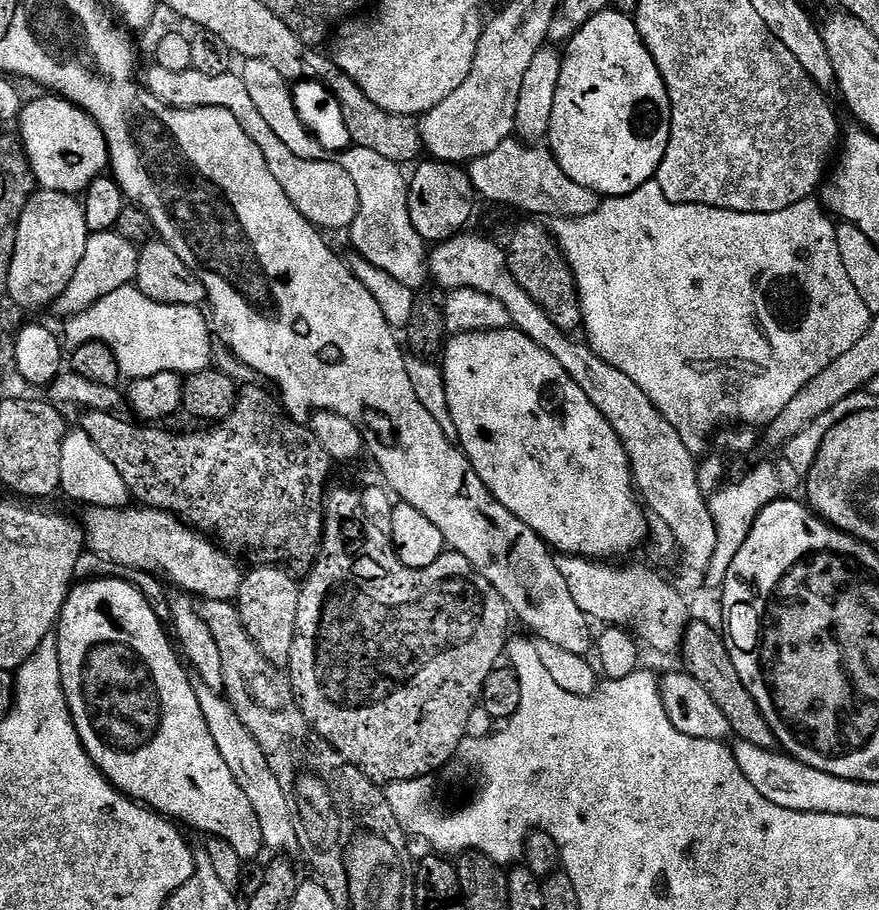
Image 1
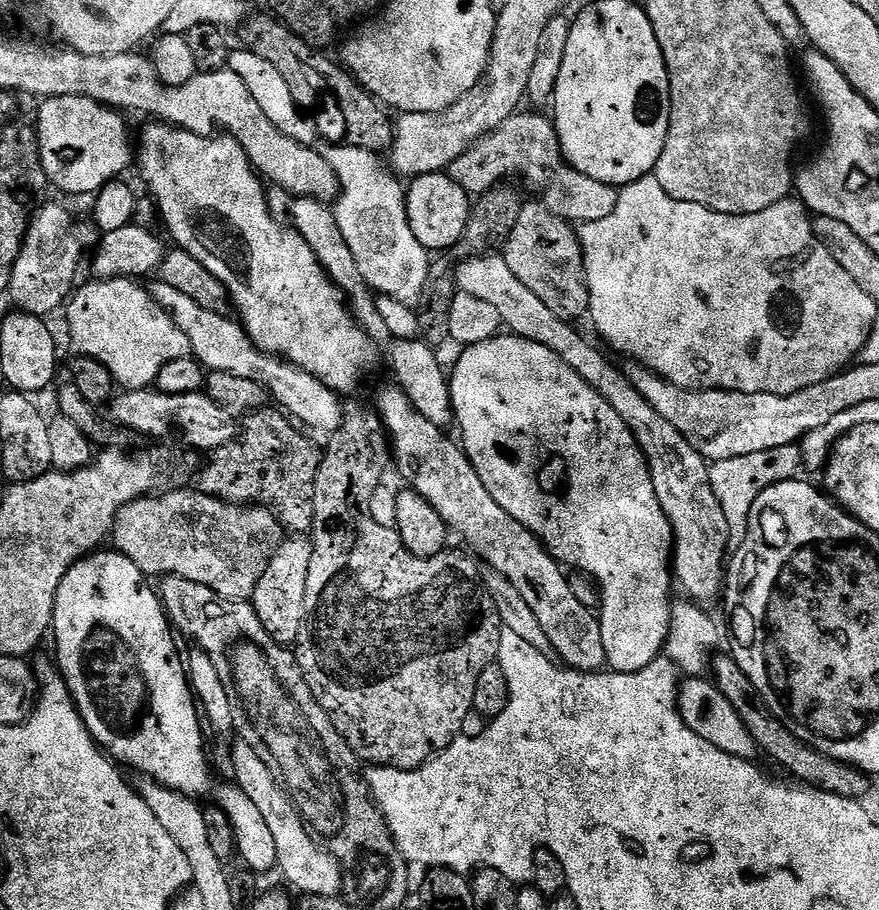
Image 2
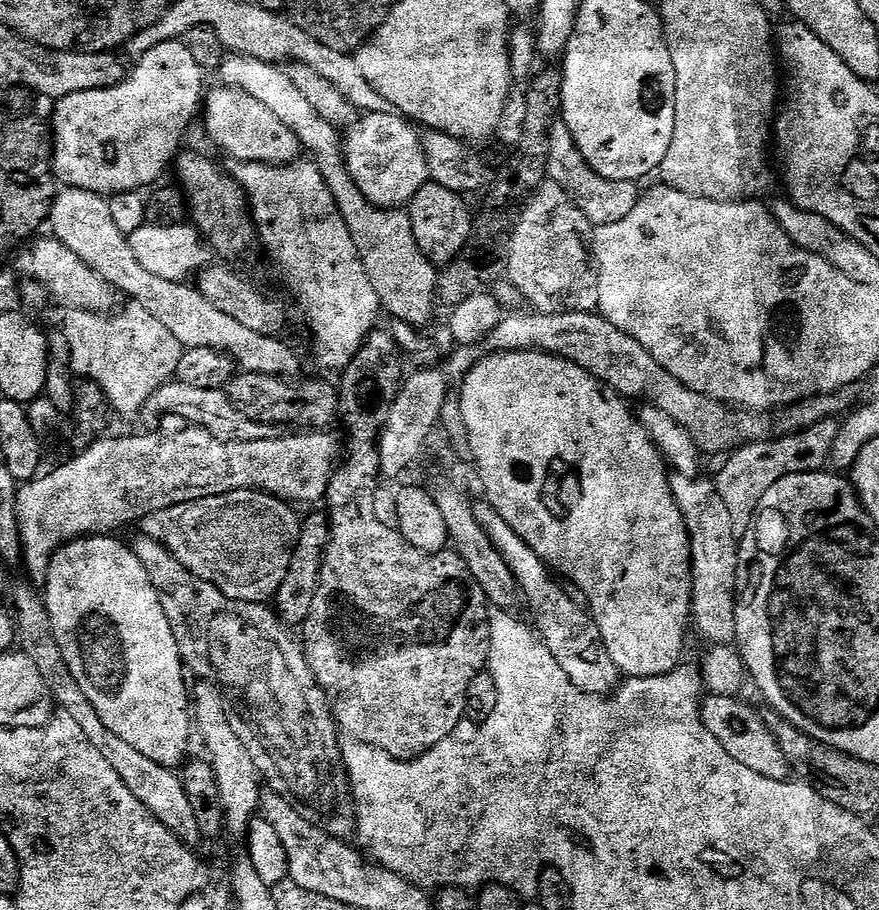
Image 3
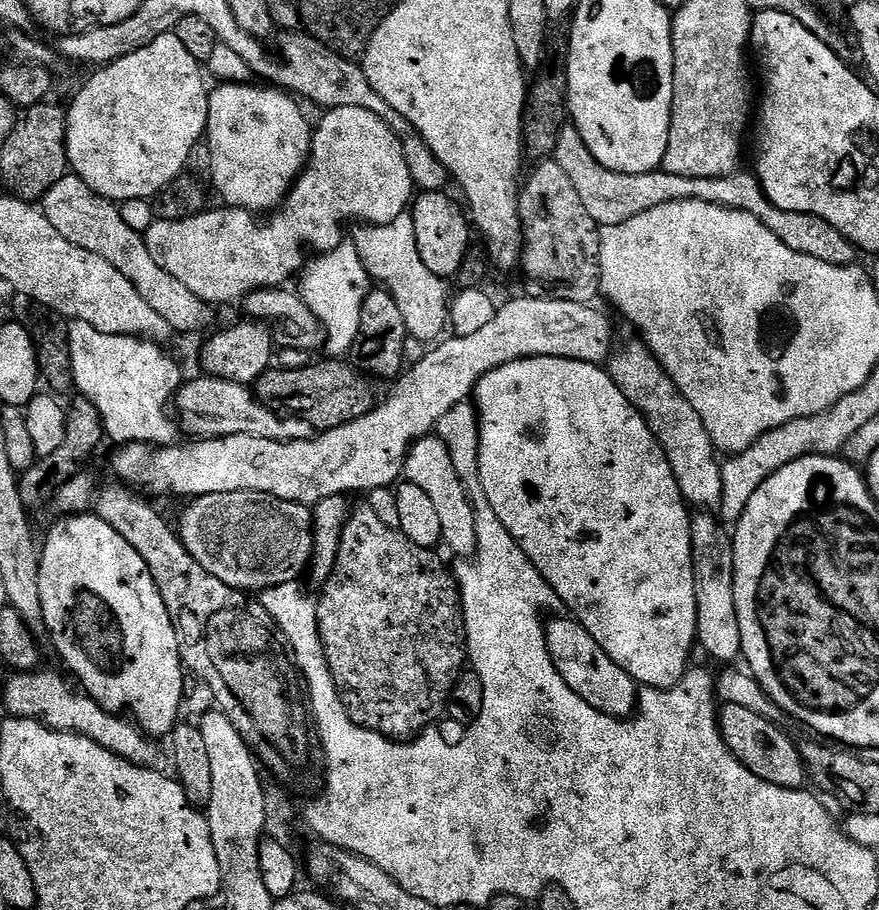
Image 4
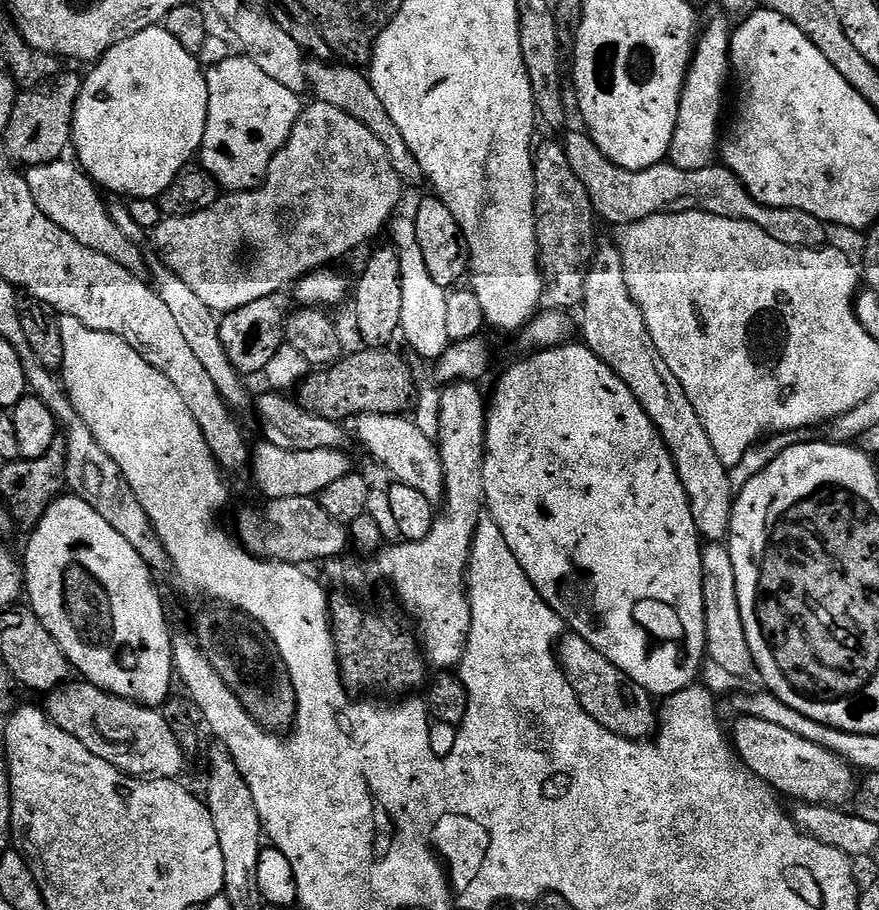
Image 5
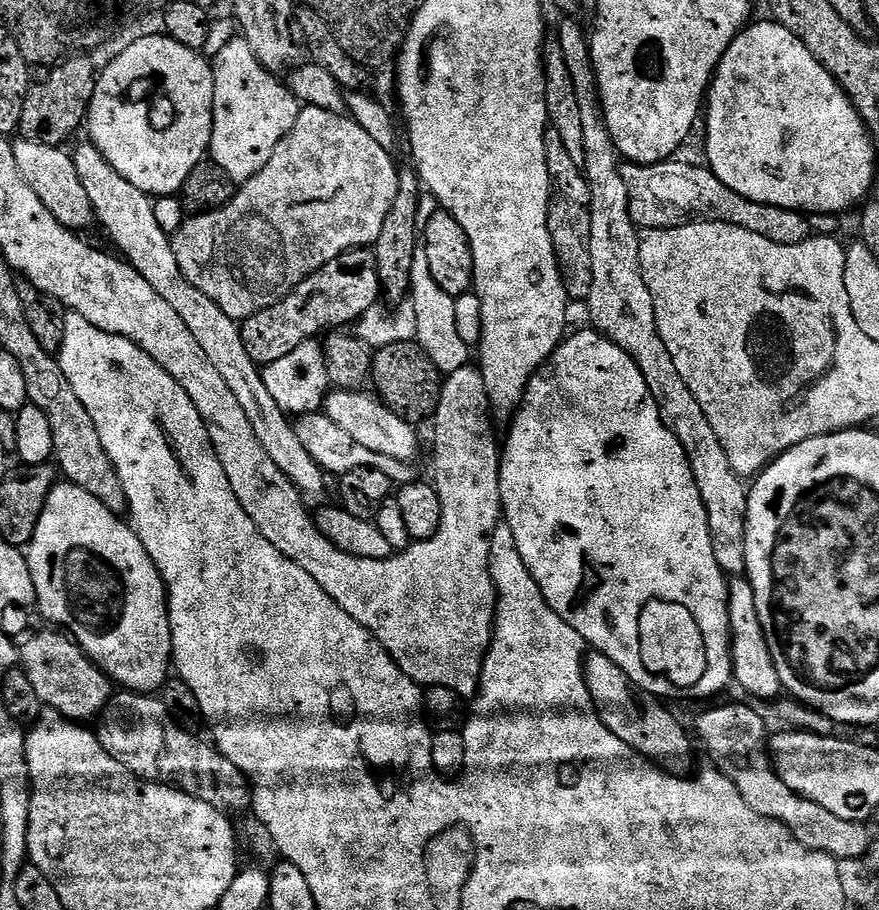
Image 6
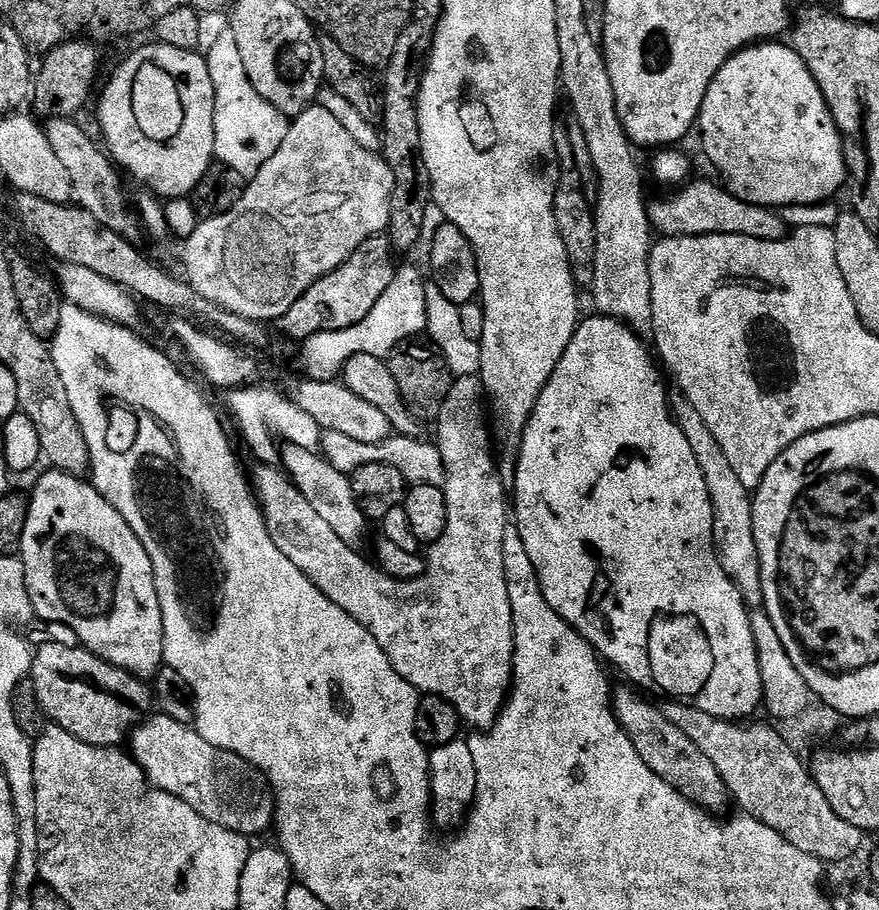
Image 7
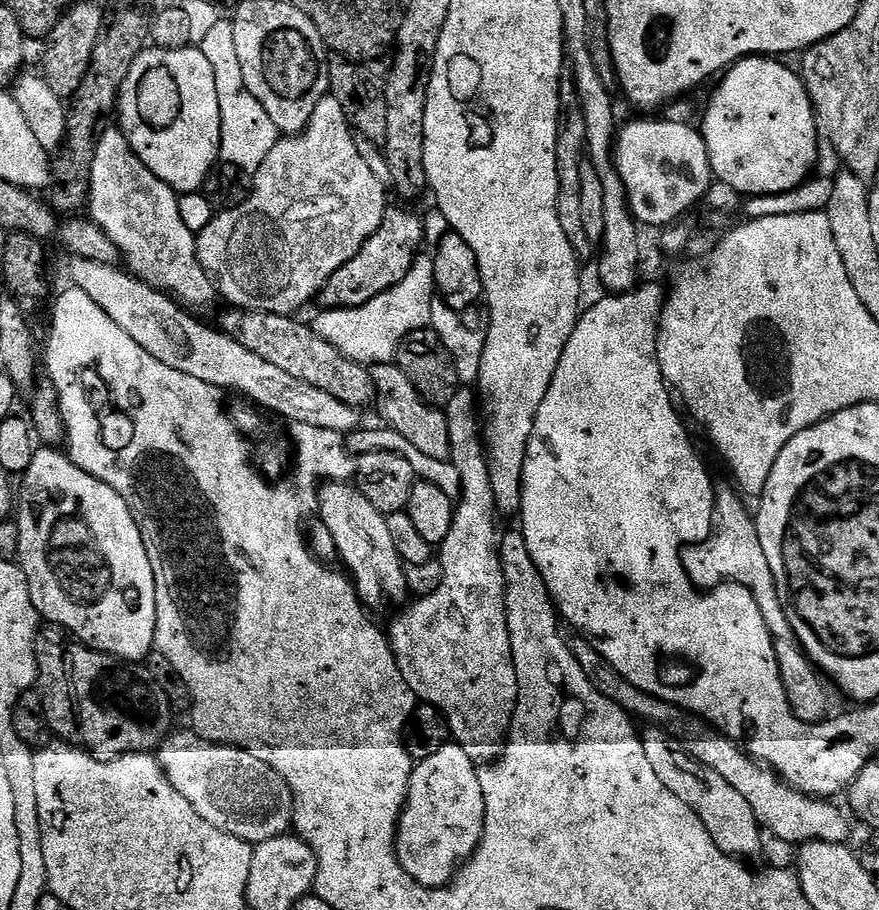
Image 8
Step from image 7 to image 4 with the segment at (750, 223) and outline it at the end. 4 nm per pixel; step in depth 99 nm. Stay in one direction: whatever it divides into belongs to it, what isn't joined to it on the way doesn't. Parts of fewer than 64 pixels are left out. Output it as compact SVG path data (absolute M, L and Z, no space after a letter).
M565 126L562 134L558 134L554 159L558 166L562 166L562 170L566 170L570 182L574 182L574 190L578 190L582 206L586 206L590 218L594 218L598 226L618 226L618 222L638 218L638 214L646 214L646 210L654 210L654 206L662 206L666 202L698 200L750 213L781 238L786 246L798 253L808 254L812 258L840 267L851 267L857 261L856 246L836 227L812 212L777 208L770 203L764 189L760 187L760 179L751 171L738 170L733 176L722 178L682 178L678 174L663 170L646 174L618 174L614 170L606 170L606 166L602 166L602 162L598 162L598 158L594 158L594 154L586 150L586 142L582 142L582 134L578 134L575 126Z

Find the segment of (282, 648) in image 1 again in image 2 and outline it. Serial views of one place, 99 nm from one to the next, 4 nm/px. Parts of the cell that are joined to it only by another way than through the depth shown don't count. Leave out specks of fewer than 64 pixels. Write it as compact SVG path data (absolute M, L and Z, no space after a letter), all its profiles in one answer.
M296 534L285 539L278 546L274 558L270 558L270 566L266 566L266 574L258 578L258 586L250 601L252 609L258 614L262 626L266 626L266 634L274 638L274 642L285 646L295 645L300 631L306 628L306 609L310 604L310 593L306 586L306 578L310 570L312 542L307 535Z

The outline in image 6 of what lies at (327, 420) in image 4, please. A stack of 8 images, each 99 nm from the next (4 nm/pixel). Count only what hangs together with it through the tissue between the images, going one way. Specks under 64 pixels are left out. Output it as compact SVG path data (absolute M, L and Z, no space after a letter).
M402 341L379 349L372 357L371 383L376 384L375 391L382 403L406 423L420 426L423 420L431 421L435 417L440 401L442 374L420 349L419 344Z

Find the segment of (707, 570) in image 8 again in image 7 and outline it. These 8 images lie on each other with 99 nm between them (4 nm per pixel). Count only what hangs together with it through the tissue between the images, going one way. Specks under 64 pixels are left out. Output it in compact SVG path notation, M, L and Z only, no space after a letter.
M679 390L671 393L670 407L676 418L676 424L690 441L690 450L694 450L694 458L698 458L698 466L702 466L702 478L706 478L706 490L710 490L712 543L716 545L716 556L720 560L722 570L726 570L734 586L738 586L749 609L763 609L762 570L758 558L758 542L754 542L753 493L746 486L742 486L742 478L738 478L738 474L726 459L726 454L722 454L722 446L714 442L714 434L710 434L710 426L702 422L702 414L694 410L692 403Z

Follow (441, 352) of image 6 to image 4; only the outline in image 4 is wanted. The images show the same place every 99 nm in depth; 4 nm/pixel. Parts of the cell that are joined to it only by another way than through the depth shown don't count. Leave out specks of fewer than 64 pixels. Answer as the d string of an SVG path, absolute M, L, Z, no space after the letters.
M411 215L394 218L394 222L389 224L369 224L357 228L360 229L356 232L354 243L368 275L387 290L394 302L398 302L398 310L402 310L409 337L413 341L439 341L449 327L450 292L444 289L445 281L430 274L426 262L422 262L422 254L418 254L418 242L414 238Z

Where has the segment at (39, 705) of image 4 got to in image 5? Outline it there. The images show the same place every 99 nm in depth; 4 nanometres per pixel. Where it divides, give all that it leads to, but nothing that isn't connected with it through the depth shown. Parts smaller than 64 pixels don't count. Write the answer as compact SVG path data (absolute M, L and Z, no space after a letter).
M69 682L63 688L47 693L46 711L70 738L78 738L90 754L110 762L118 771L137 778L176 780L184 768L186 754L174 738L163 711L146 708L121 696L103 692L87 682Z

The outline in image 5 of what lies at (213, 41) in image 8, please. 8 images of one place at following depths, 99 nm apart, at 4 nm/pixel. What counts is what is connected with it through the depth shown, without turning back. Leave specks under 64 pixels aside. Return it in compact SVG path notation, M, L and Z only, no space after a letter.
M245 54L229 55L226 62L211 65L206 75L208 77L208 121L204 141L198 153L199 163L204 171L210 173L220 183L221 189L229 193L250 192L253 188L263 185L272 160L284 149L284 144L290 138L296 123L300 121L301 97L270 78Z

